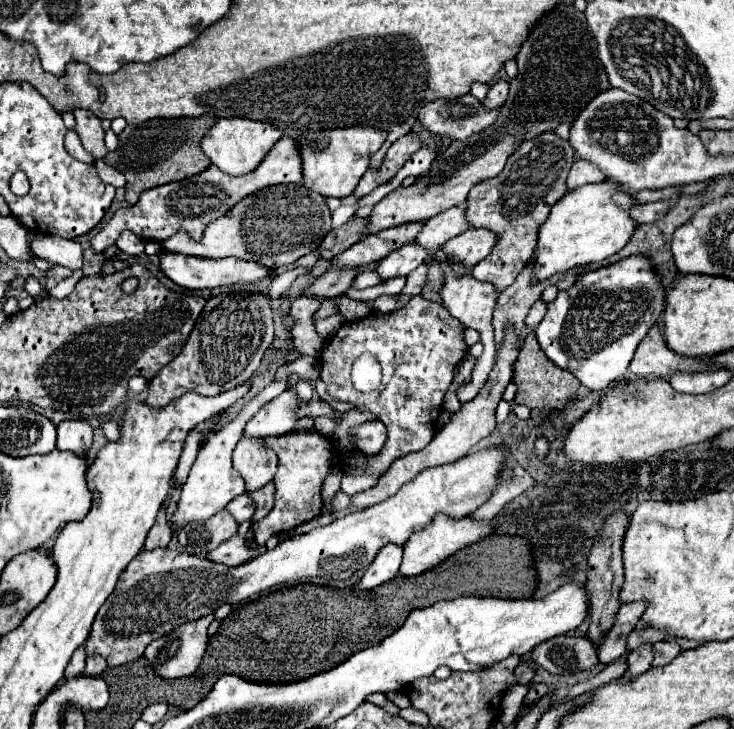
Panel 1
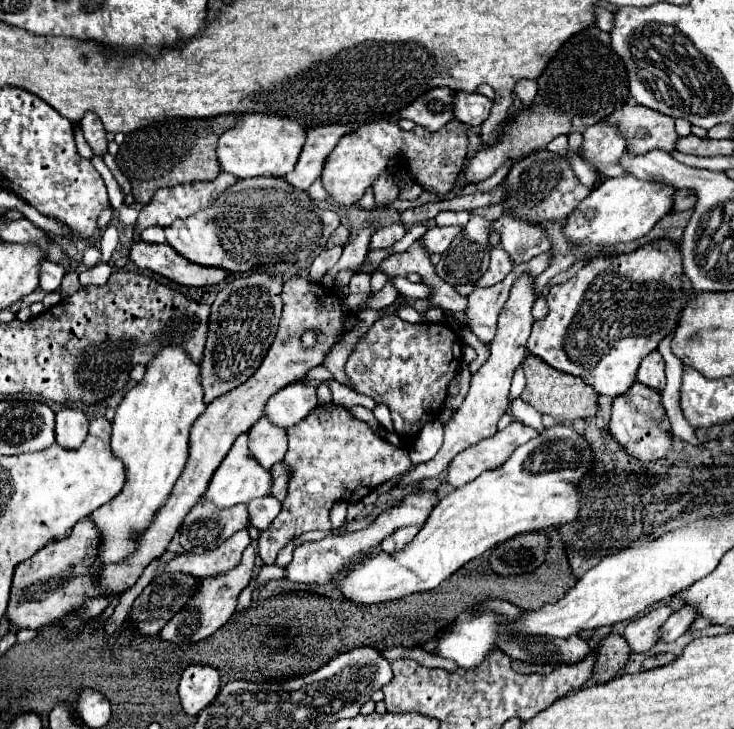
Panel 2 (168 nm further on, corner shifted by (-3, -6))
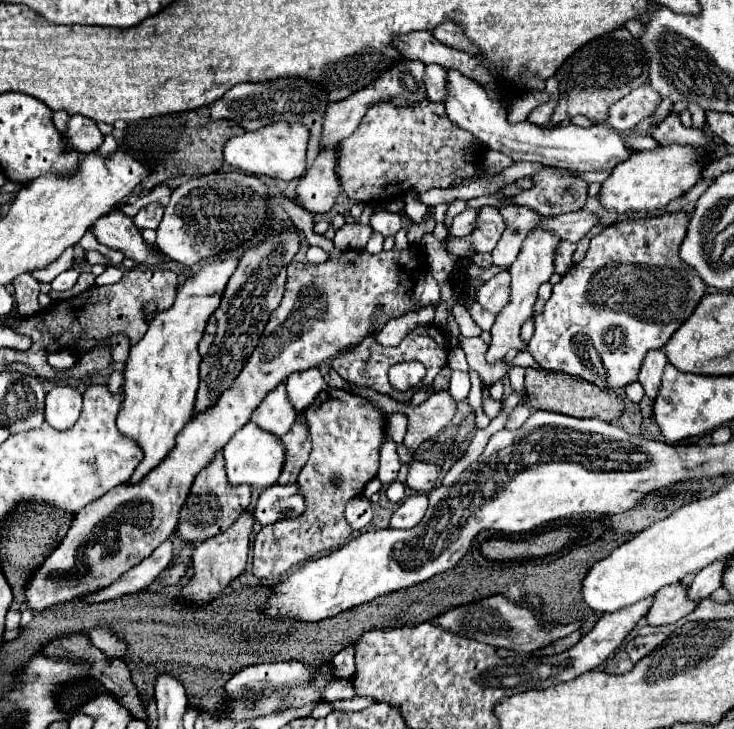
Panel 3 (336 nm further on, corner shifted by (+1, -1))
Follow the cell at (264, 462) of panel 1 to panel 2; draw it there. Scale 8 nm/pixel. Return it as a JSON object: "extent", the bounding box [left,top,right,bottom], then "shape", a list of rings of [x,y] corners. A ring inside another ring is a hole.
{"extent":[249,416,287,470],"shape":[[[265,416],[259,418],[251,426],[249,434],[249,452],[251,456],[265,466],[265,470],[271,470],[273,464],[281,462],[287,452],[287,430],[273,426]]]}

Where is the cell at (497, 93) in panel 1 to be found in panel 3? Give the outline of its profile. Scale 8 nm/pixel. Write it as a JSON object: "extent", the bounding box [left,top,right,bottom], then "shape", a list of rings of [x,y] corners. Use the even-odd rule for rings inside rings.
{"extent":[425,65,445,101],"shape":[[[425,65],[425,89],[429,101],[443,101],[445,97],[445,67],[441,65]]]}

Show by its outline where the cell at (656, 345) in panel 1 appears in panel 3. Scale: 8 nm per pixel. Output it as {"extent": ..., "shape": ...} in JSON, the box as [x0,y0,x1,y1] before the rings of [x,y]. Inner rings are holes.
{"extent":[639,349,667,399],"shape":[[[661,349],[659,351],[649,351],[643,365],[641,365],[639,383],[643,385],[645,395],[651,397],[651,399],[655,399],[655,395],[659,393],[661,375],[663,375],[665,365],[667,365],[667,357],[665,357],[665,353]]]}

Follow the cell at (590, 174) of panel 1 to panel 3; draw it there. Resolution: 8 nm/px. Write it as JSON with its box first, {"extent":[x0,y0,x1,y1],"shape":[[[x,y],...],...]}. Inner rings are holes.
{"extent":[607,85,661,131],"shape":[[[641,85],[611,107],[607,125],[617,131],[633,129],[639,121],[649,119],[659,105],[661,105],[661,95],[653,91],[651,85]]]}

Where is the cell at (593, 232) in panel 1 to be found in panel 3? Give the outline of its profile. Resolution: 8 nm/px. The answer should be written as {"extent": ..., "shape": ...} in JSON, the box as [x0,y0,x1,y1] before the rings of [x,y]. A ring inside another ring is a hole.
{"extent":[601,145,709,213],"shape":[[[659,145],[653,151],[637,151],[629,161],[617,165],[603,183],[601,203],[617,213],[663,209],[669,201],[687,193],[699,179],[709,153],[691,145]]]}

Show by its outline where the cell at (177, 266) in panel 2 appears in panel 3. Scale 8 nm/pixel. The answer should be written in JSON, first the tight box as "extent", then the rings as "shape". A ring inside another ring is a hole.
{"extent":[91,211,165,265],"shape":[[[111,211],[99,217],[91,225],[91,231],[99,243],[123,251],[127,257],[133,257],[143,265],[155,265],[165,261],[165,257],[159,251],[151,251],[145,245],[141,233],[133,225],[133,219],[129,219],[121,211]]]}

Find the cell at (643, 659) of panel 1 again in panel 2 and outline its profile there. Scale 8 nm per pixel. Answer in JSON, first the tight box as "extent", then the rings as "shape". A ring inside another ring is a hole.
{"extent":[657,606,695,642],"shape":[[[683,606],[679,612],[671,614],[667,618],[667,622],[659,628],[659,638],[657,642],[673,642],[675,638],[679,638],[681,634],[685,634],[685,630],[689,628],[689,624],[695,620],[695,612],[691,606]]]}

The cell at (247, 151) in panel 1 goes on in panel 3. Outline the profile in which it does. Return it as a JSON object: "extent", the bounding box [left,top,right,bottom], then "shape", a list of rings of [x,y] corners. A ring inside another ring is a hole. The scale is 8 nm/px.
{"extent":[225,123,309,181],"shape":[[[273,123],[253,133],[243,133],[225,143],[225,161],[253,175],[265,175],[281,181],[293,181],[305,173],[309,129],[301,123]]]}

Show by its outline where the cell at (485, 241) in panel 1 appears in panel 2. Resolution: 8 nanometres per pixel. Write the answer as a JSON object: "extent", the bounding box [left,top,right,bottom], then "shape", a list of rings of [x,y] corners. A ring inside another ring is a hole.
{"extent":[491,214,551,264],"shape":[[[507,214],[491,224],[491,234],[499,234],[501,248],[513,258],[515,264],[529,262],[533,256],[547,252],[551,246],[543,226],[531,226]]]}

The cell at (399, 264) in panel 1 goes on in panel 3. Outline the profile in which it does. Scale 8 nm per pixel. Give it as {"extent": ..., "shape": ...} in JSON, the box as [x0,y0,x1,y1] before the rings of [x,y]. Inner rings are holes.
{"extent":[449,207,477,237],"shape":[[[467,207],[461,215],[457,215],[457,217],[453,219],[453,225],[451,225],[449,233],[451,233],[453,237],[465,237],[465,235],[473,233],[475,221],[477,221],[477,209]]]}

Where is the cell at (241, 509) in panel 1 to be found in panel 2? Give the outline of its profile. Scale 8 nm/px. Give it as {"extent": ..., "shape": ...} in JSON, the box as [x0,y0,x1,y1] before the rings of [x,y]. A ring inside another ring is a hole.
{"extent":[247,496,281,530],"shape":[[[271,496],[255,498],[247,504],[249,524],[255,526],[257,530],[265,530],[273,522],[273,518],[279,514],[279,510],[281,510],[281,502],[277,498],[271,498]]]}

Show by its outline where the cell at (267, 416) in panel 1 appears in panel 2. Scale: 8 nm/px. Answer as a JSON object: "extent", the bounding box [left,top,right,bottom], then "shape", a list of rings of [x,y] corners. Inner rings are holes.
{"extent":[265,382,317,428],"shape":[[[295,382],[269,398],[269,402],[265,404],[265,416],[273,424],[287,428],[299,424],[315,406],[317,406],[315,386]]]}

